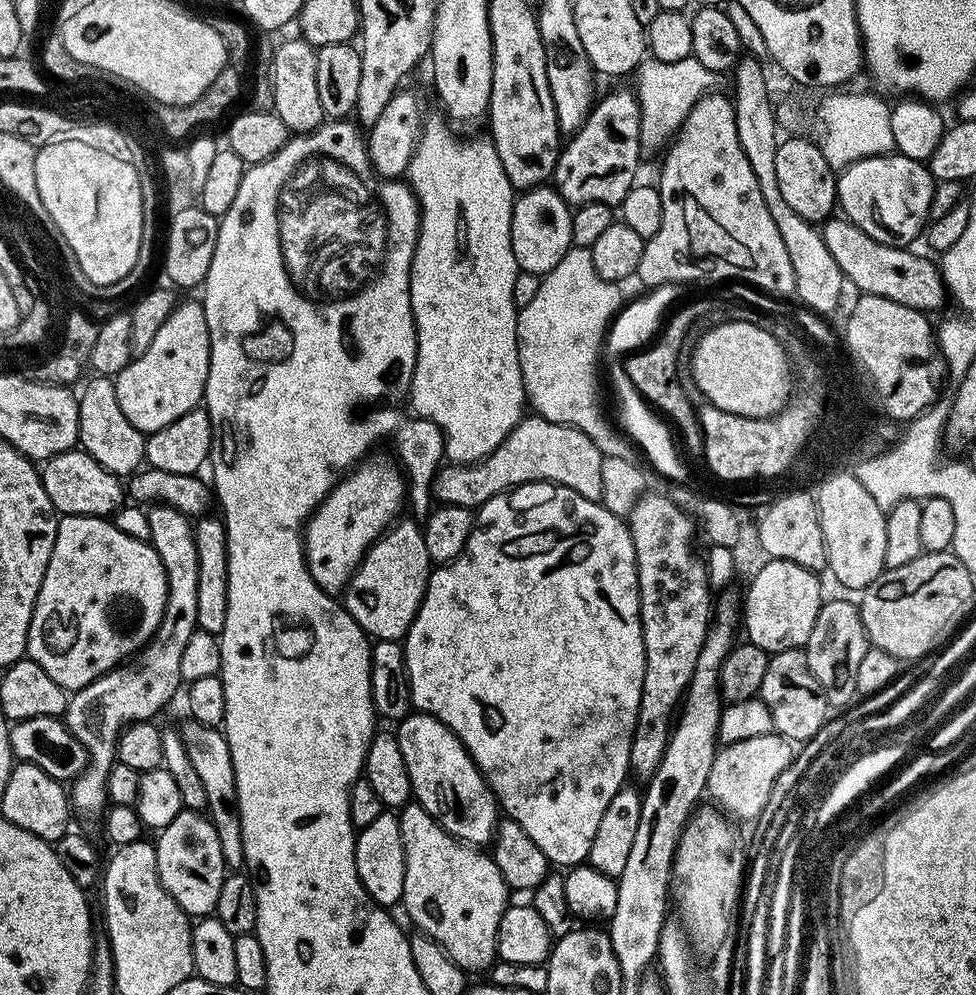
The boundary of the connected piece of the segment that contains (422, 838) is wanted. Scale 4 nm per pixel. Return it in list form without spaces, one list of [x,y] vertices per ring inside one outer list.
[[[409,802],[399,809],[400,829],[402,830],[402,846],[406,862],[406,882],[402,909],[412,919],[417,933],[430,937],[459,968],[491,969],[497,959],[496,939],[502,914],[510,907],[510,889],[502,878],[498,866],[491,855],[479,847],[465,844],[463,840],[455,840],[442,825],[422,805]]]

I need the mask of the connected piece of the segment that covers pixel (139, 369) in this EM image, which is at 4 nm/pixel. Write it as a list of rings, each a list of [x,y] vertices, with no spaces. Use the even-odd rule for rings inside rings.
[[[199,299],[177,303],[175,310],[162,322],[162,330],[154,334],[154,342],[150,342],[150,350],[135,357],[114,377],[118,405],[123,414],[133,423],[138,431],[151,434],[162,430],[162,426],[170,426],[174,418],[186,414],[197,407],[204,399],[204,387],[210,370],[210,330],[206,326],[204,305]]]

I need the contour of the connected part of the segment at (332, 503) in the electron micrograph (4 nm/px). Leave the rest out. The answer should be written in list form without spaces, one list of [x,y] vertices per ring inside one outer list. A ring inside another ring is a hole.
[[[369,455],[355,468],[341,476],[336,485],[328,491],[327,498],[308,517],[307,524],[303,525],[304,560],[314,582],[323,592],[336,594],[348,587],[348,580],[360,565],[364,553],[379,536],[383,536],[392,527],[394,521],[401,515],[400,507],[406,504],[406,476],[399,463],[391,455],[388,455],[389,457],[376,455]]]

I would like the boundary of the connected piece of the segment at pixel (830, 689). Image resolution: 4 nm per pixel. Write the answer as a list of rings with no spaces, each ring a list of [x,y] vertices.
[[[825,599],[818,610],[818,618],[814,618],[808,643],[803,645],[802,650],[806,654],[810,674],[814,674],[822,694],[828,699],[829,709],[844,710],[840,708],[848,703],[851,705],[857,699],[858,666],[862,658],[866,658],[869,647],[859,607],[853,601],[851,604],[848,600]]]

